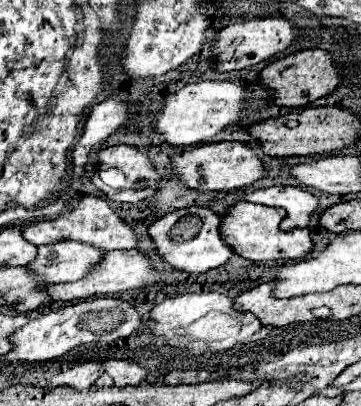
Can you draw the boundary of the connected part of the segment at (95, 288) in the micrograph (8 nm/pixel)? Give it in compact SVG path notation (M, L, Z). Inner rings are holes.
M113 250L105 254L105 260L91 270L91 274L83 280L69 284L51 284L49 294L53 300L83 300L99 294L115 294L127 290L139 290L145 286L159 284L163 280L163 272L157 272L149 262L149 256L139 250Z

